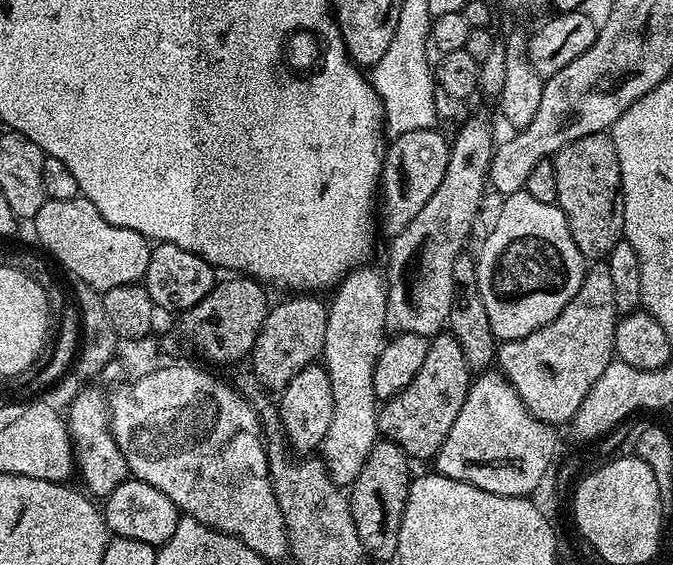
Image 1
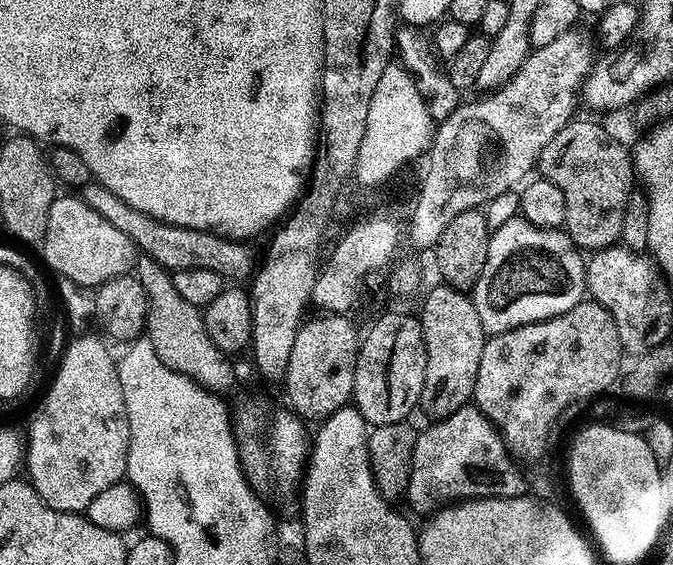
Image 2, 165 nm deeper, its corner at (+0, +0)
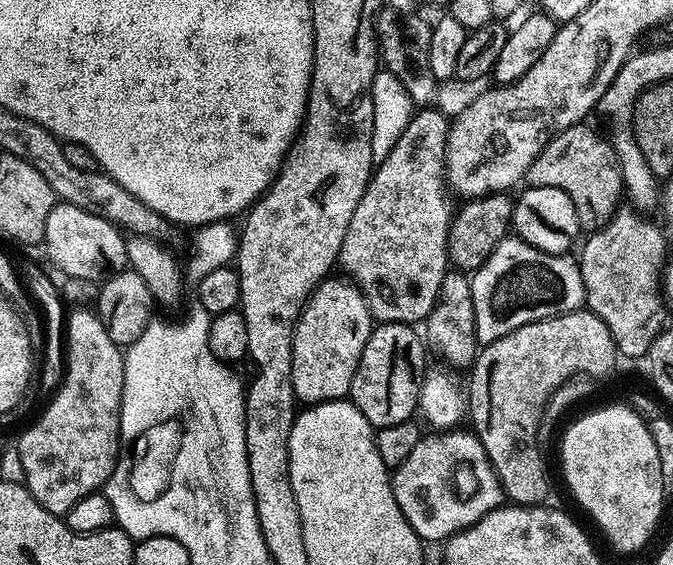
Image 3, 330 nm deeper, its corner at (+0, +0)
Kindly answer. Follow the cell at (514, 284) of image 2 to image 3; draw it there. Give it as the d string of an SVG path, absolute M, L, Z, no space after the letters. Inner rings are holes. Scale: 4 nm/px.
M515 234L504 237L502 242L486 258L486 262L470 276L472 297L474 298L474 322L476 338L481 345L494 342L514 330L518 326L526 326L530 322L538 322L542 318L561 316L564 312L575 312L584 304L584 283L579 263L571 255L555 256L546 254Z

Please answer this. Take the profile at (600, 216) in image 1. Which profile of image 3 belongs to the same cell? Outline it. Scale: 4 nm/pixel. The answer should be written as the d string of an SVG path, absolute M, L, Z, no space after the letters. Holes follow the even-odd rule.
M581 122L570 126L566 130L557 132L549 140L548 145L540 151L538 156L530 162L527 183L534 188L557 188L562 190L574 202L574 210L578 214L578 222L581 229L595 230L616 212L619 198L622 198L624 183L620 177L620 163L616 161L616 149L612 147L607 139L604 140L592 128L587 128L587 123Z

